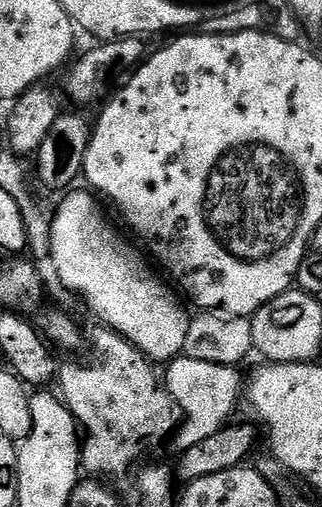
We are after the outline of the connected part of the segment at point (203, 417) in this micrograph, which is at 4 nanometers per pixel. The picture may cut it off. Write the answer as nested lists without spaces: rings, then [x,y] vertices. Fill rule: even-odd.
[[[185,357],[169,360],[166,369],[164,386],[174,398],[175,408],[180,412],[180,426],[173,439],[175,438],[175,452],[181,453],[192,449],[192,445],[200,445],[200,441],[212,437],[212,433],[231,422],[234,402],[237,401],[238,394],[241,391],[243,394],[244,391],[244,375],[242,379],[238,372],[241,370],[237,366],[212,365],[210,361],[196,361]]]

